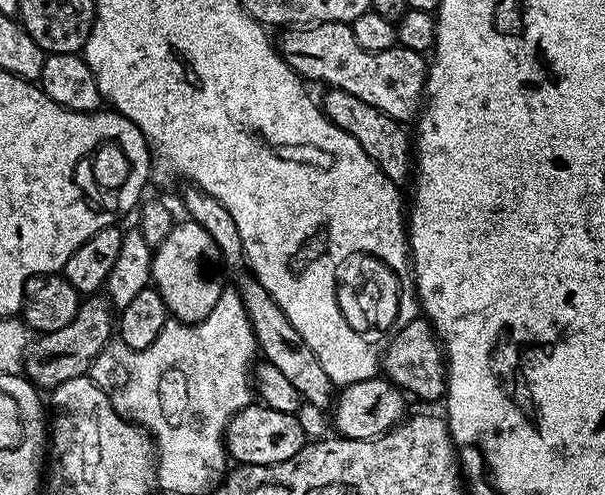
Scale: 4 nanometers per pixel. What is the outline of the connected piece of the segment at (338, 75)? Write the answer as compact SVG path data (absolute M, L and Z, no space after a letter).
M321 21L306 27L291 27L286 30L283 38L278 38L277 48L282 53L285 63L294 73L311 81L324 81L324 86L341 91L349 91L349 95L357 95L369 107L377 107L377 111L385 111L393 119L411 123L418 118L419 110L425 101L427 88L428 58L417 51L409 51L396 47L389 51L365 51L357 39L353 39L353 31L346 21Z

